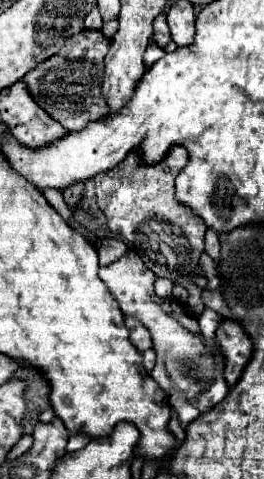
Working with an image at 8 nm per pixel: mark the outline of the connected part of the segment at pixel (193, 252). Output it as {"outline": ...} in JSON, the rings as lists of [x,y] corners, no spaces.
{"outline":[[[173,146],[167,156],[155,165],[139,164],[135,156],[129,154],[119,166],[94,178],[97,205],[107,219],[109,230],[127,238],[129,244],[145,256],[143,262],[155,276],[171,280],[191,274],[197,268],[207,232],[203,220],[193,216],[175,200],[175,178],[187,162],[187,150]]]}

